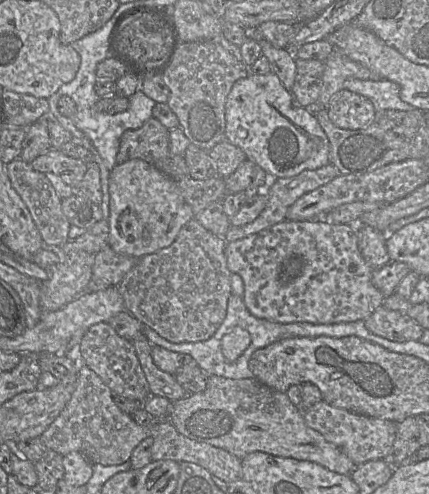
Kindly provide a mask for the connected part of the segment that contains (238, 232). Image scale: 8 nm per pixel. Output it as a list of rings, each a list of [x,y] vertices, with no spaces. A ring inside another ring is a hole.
[[[330,162],[315,170],[304,170],[295,176],[276,179],[268,190],[266,206],[259,216],[243,226],[230,225],[224,237],[226,242],[245,238],[286,220],[287,210],[295,201],[338,175],[339,170]]]

